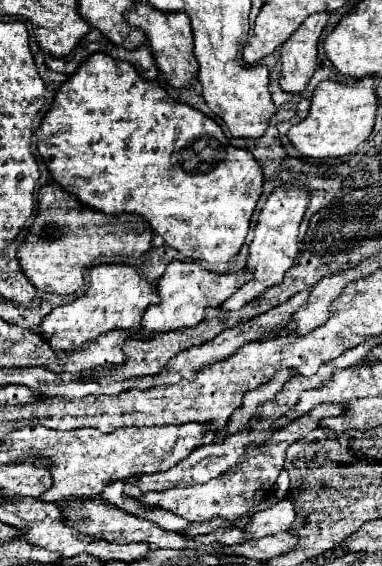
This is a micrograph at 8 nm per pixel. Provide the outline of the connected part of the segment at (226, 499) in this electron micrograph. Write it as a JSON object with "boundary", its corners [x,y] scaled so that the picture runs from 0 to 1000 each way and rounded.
{"boundary":[[[840,714],[822,719],[812,730],[791,733],[785,740],[770,740],[743,758],[717,761],[712,774],[696,779],[686,790],[649,797],[628,811],[628,818],[618,818],[618,825],[602,825],[592,836],[581,836],[576,843],[565,843],[545,853],[455,860],[455,864],[440,864],[440,867],[424,867],[424,871],[372,871],[361,860],[330,860],[325,878],[366,885],[377,899],[424,896],[435,903],[450,903],[455,910],[487,917],[492,924],[539,924],[539,920],[555,920],[565,913],[581,913],[581,917],[592,917],[613,928],[634,913],[649,913],[654,903],[712,867],[723,843],[738,832],[738,818],[743,818],[749,793],[754,793],[759,779],[770,783],[770,779],[791,776],[796,769],[806,769],[806,761],[832,754],[838,740],[885,735],[895,728],[895,716]]]}

